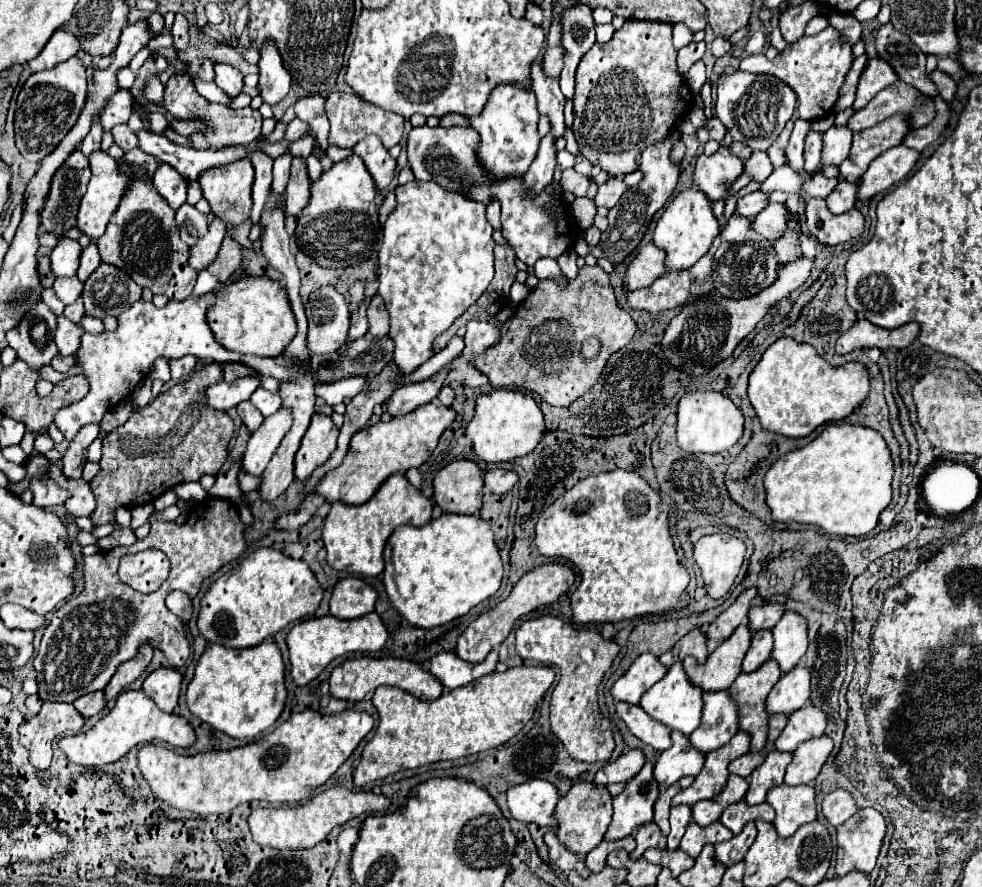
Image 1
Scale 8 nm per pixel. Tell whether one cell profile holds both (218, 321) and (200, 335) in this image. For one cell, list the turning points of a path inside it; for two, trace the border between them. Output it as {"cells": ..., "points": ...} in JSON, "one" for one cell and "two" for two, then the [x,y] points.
{"cells":"two","points":[[216,290],[214,303],[206,312],[208,328],[211,328],[212,336],[215,336],[215,341],[218,341],[222,348],[241,354]]}

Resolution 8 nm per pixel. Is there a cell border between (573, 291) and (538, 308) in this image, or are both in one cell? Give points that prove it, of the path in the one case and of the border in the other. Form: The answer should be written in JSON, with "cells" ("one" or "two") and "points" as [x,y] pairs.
{"cells":"one","points":[[554,299]]}

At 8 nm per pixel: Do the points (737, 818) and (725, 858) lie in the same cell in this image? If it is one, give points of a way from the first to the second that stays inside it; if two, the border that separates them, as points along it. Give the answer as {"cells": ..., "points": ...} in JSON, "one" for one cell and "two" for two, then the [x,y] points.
{"cells":"two","points":[[734,836],[741,833],[741,831],[743,831],[747,823],[751,821],[756,822]]}

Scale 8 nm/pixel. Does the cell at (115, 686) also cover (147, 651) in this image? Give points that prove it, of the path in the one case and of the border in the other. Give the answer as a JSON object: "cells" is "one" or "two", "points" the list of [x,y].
{"cells":"one","points":[[130,669]]}

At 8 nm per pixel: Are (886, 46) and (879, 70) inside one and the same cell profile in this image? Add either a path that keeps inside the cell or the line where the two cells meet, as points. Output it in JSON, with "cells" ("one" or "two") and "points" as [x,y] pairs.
{"cells":"two","points":[[878,56],[881,59],[883,59],[883,61],[886,61],[889,65],[891,65],[891,67],[895,70],[896,76],[898,76],[898,80]]}

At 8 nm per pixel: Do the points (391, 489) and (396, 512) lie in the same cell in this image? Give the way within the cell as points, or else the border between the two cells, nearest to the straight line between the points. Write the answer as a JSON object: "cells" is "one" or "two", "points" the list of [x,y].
{"cells":"one","points":[[385,500]]}

